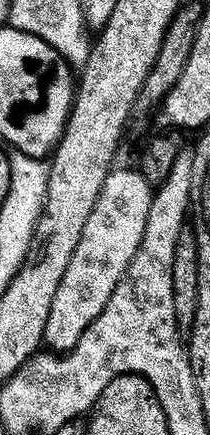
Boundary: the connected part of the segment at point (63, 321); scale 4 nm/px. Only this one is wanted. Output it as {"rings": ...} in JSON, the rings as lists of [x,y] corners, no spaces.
{"rings":[[[112,167],[111,173],[101,186],[101,194],[89,210],[89,219],[85,221],[85,230],[81,230],[81,242],[77,242],[77,250],[73,250],[73,258],[69,258],[69,266],[61,278],[61,286],[57,286],[57,294],[53,294],[53,306],[49,310],[49,322],[45,322],[43,344],[48,349],[60,354],[67,352],[78,342],[81,334],[105,310],[113,290],[119,284],[121,277],[127,275],[127,267],[141,246],[141,238],[145,234],[145,222],[149,218],[149,206],[153,195],[151,185],[139,170],[134,167]]]}

